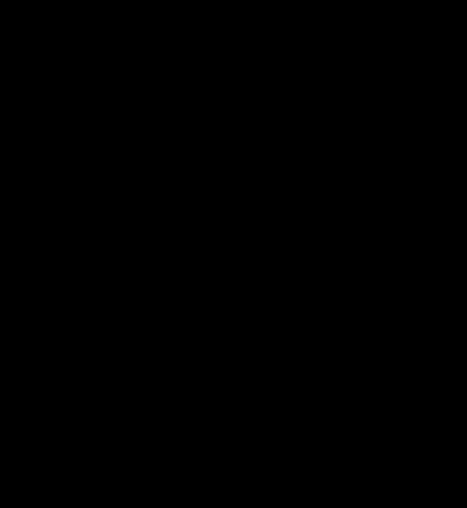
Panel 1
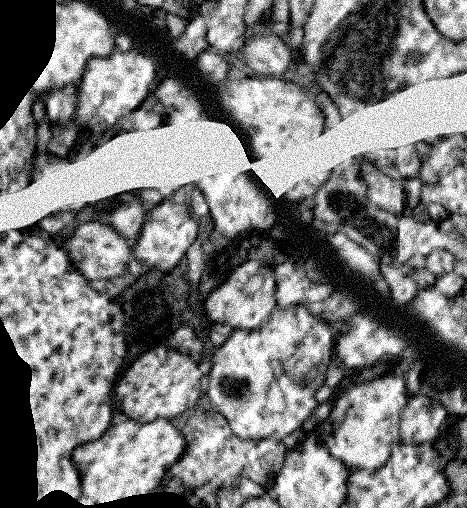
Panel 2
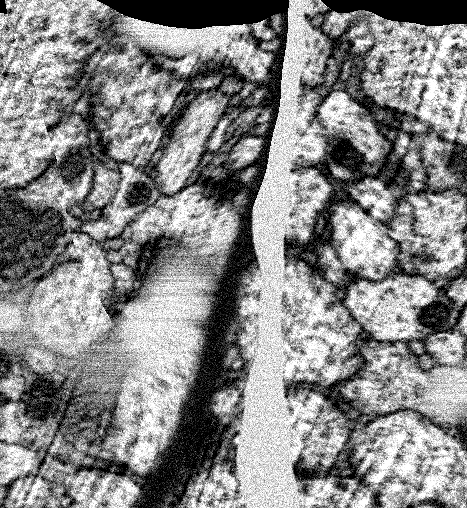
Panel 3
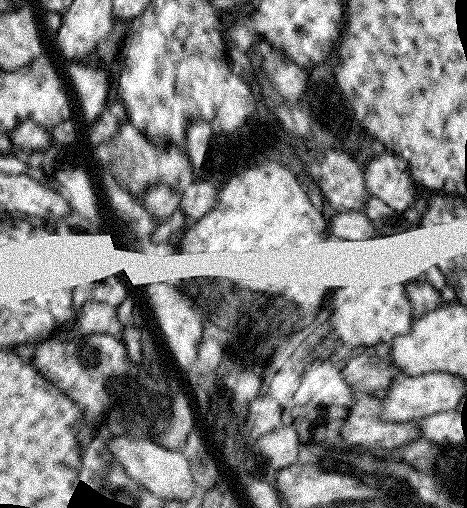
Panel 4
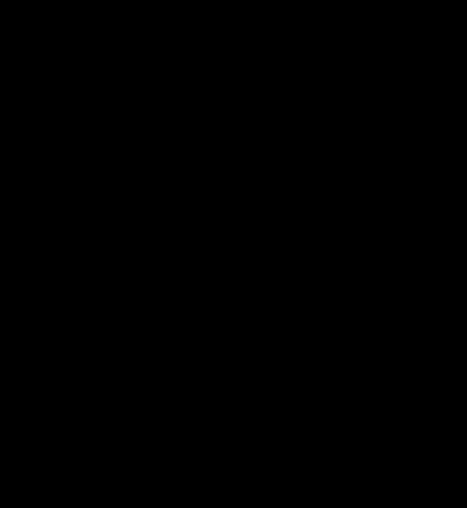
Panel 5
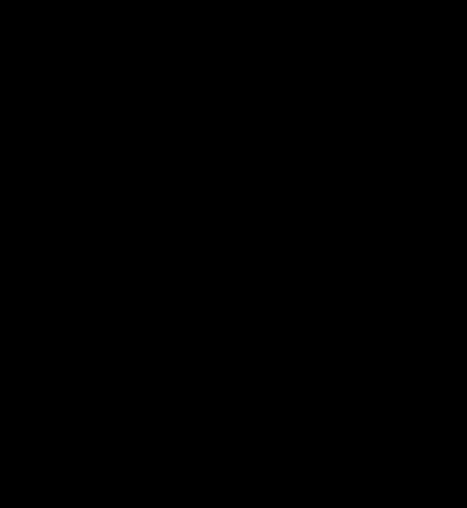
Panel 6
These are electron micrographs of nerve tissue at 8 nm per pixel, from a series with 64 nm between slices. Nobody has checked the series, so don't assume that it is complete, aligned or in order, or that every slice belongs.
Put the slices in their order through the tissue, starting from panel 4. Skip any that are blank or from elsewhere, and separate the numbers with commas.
4, 3, 2

